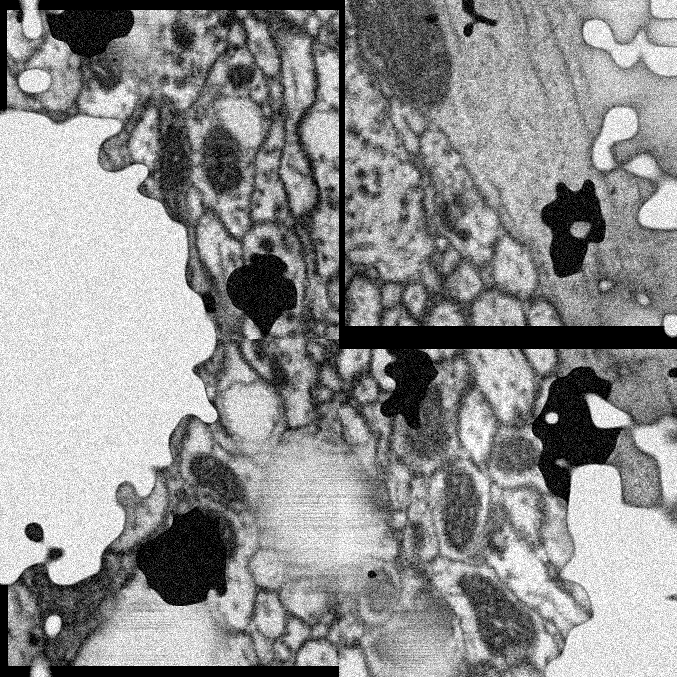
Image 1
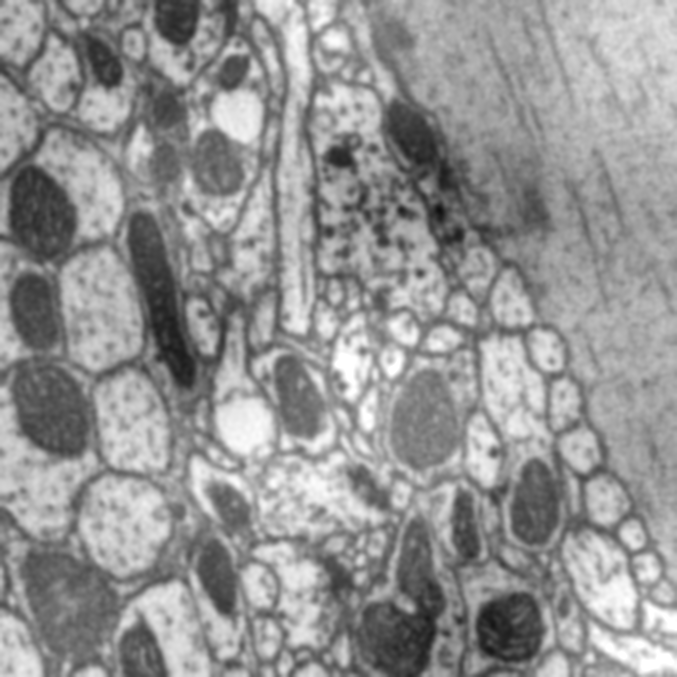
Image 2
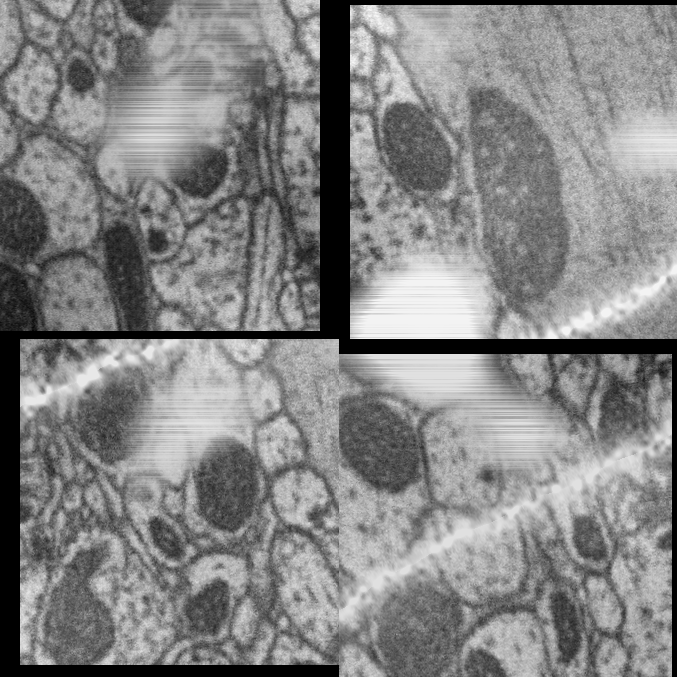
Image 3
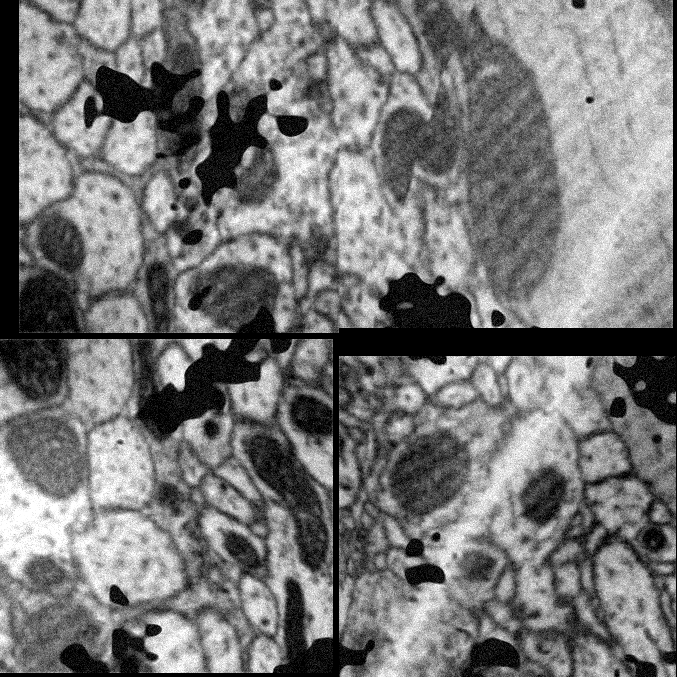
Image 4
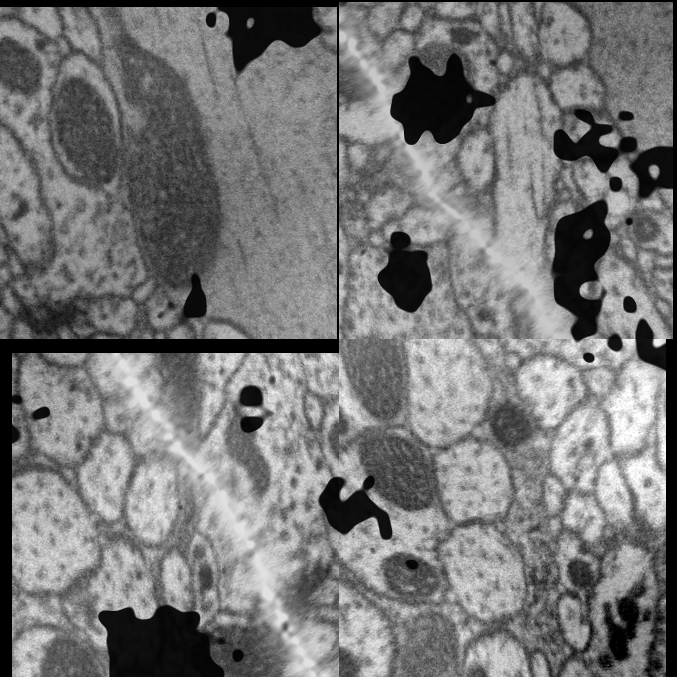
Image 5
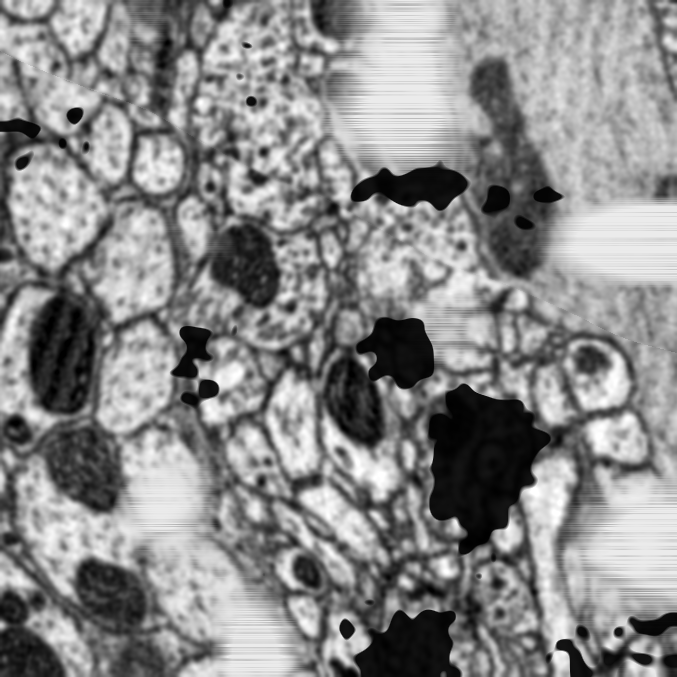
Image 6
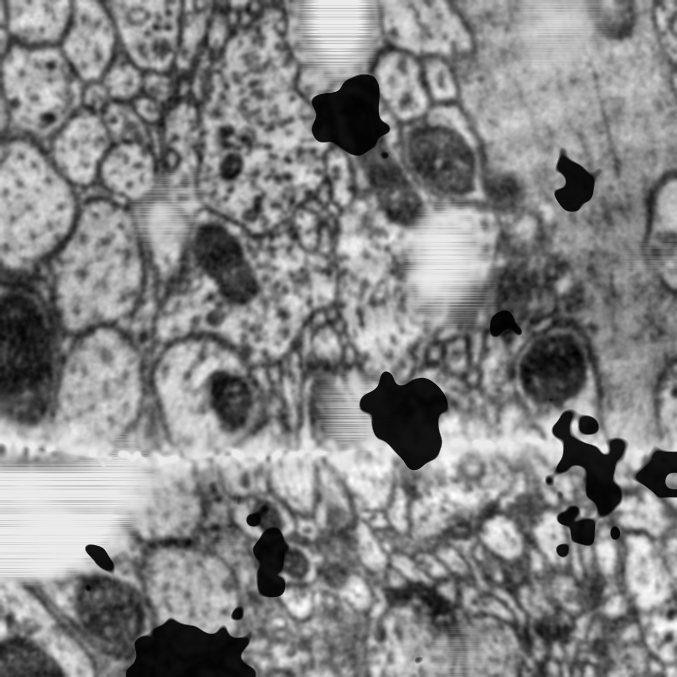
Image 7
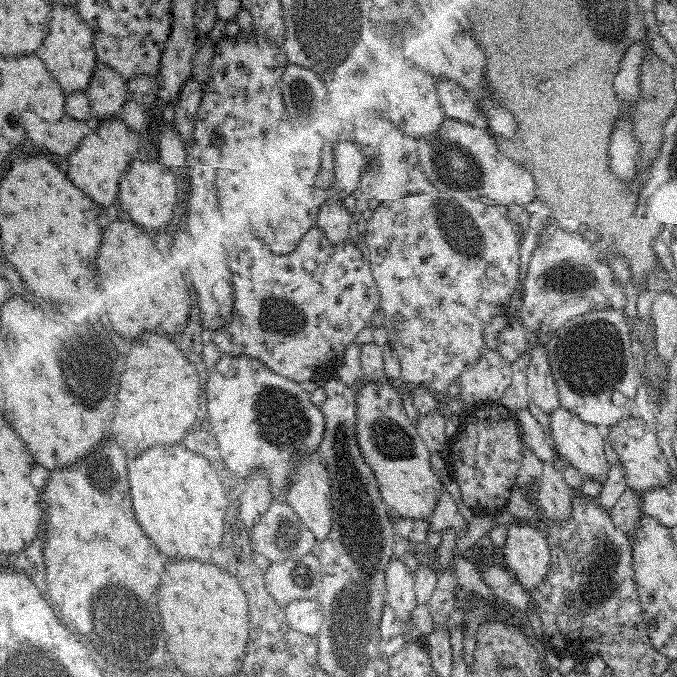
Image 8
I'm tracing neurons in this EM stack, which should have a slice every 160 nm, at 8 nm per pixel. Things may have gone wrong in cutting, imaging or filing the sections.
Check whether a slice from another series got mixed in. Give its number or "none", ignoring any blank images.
none

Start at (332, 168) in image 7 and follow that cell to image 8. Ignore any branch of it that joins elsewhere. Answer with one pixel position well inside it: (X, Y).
(350, 159)

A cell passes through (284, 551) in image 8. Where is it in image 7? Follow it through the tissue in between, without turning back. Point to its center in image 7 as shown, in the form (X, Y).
(266, 519)

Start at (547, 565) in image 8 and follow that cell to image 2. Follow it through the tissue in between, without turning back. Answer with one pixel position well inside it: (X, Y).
(484, 457)

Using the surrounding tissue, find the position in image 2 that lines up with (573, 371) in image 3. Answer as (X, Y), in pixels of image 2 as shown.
(250, 351)

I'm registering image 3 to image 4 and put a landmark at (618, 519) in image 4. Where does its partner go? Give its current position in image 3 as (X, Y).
(302, 525)

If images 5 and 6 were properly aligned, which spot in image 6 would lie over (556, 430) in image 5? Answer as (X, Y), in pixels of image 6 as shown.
(224, 410)

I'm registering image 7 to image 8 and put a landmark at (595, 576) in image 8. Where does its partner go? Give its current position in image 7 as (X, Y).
(584, 592)

